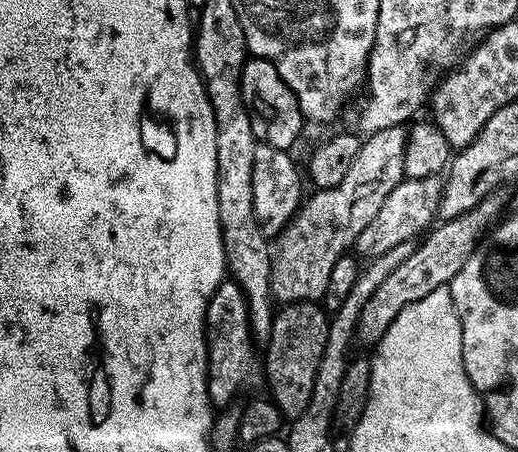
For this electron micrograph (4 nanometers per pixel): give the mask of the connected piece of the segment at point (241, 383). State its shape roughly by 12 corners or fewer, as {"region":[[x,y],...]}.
{"region":[[245,294],[207,303],[207,393],[226,409],[260,383]]}

